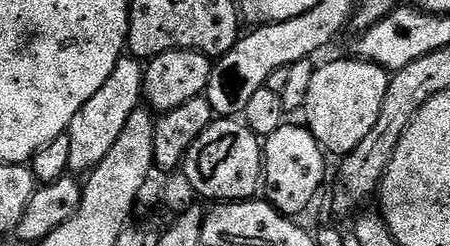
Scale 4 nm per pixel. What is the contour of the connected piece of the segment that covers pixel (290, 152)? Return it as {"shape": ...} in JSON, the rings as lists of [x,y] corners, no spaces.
{"shape":[[[284,123],[273,135],[263,141],[263,172],[265,174],[266,200],[279,212],[297,215],[315,197],[315,192],[323,185],[327,173],[325,150],[311,130],[302,124]]]}

